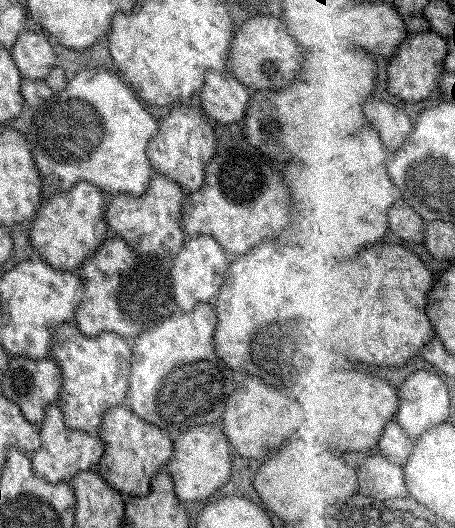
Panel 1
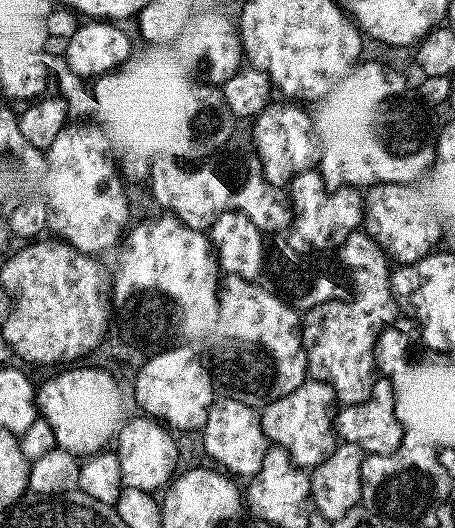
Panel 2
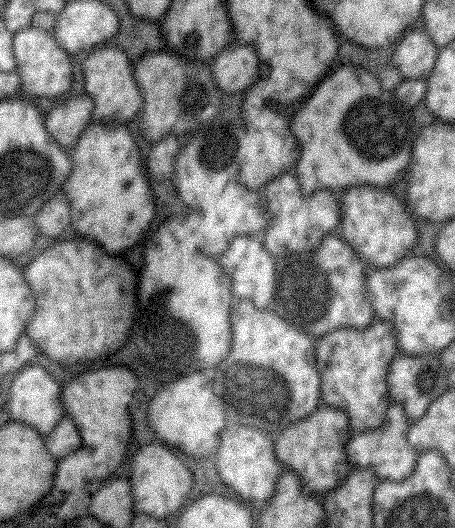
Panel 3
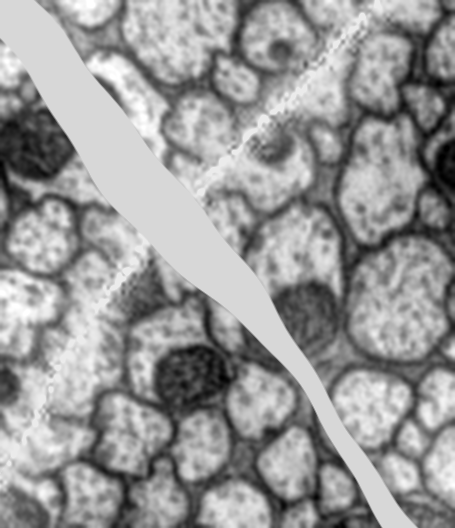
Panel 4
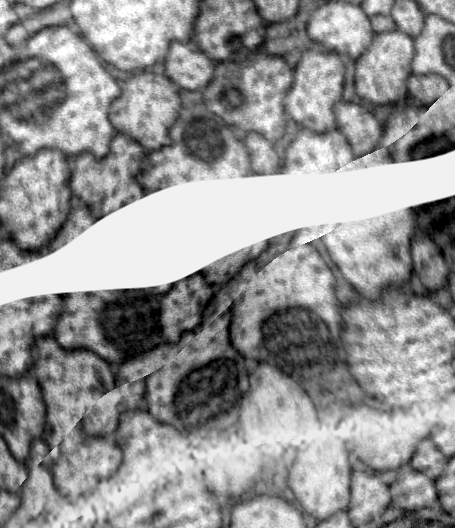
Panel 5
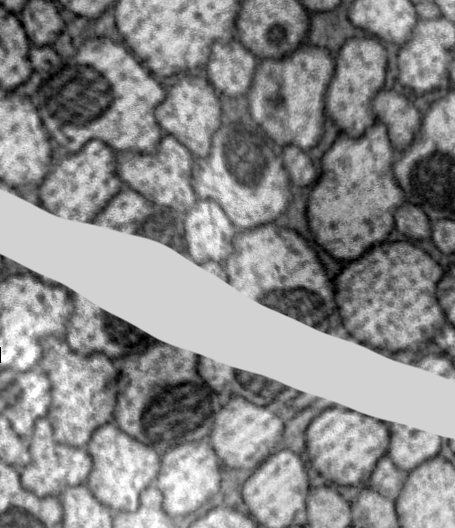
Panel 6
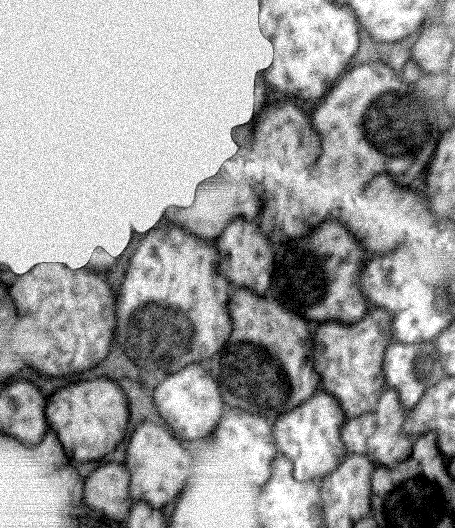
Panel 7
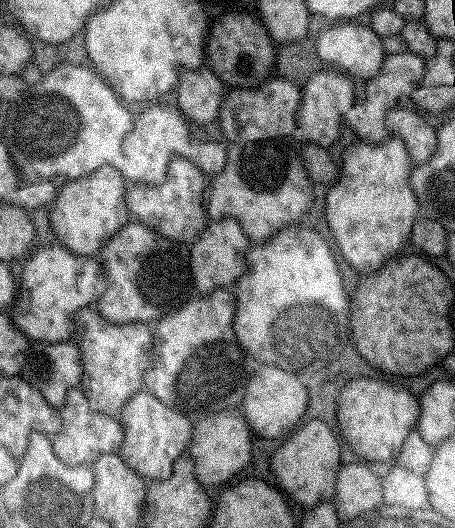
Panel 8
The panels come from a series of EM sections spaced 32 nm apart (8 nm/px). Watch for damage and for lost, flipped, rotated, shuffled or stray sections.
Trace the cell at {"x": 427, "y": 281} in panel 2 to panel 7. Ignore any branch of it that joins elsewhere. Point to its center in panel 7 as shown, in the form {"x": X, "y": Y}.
{"x": 409, "y": 283}

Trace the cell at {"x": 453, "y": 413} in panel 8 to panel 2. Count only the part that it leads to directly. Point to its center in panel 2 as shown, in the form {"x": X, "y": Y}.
{"x": 8, "y": 399}

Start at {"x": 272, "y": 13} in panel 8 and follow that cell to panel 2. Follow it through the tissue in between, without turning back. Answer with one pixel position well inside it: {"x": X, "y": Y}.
{"x": 161, "y": 22}

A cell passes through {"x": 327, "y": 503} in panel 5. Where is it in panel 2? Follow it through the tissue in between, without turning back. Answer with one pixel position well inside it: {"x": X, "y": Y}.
{"x": 147, "y": 454}

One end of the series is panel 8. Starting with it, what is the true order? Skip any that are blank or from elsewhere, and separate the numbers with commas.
8, 7, 6, 1, 4, 5, 3, 2

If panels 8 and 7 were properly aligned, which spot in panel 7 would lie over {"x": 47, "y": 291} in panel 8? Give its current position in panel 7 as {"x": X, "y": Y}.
{"x": 418, "y": 292}

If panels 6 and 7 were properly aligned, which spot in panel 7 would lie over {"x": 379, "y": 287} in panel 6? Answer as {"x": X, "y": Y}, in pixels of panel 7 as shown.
{"x": 72, "y": 305}

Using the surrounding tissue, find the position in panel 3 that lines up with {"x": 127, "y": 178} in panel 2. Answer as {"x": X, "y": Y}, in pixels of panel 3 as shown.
{"x": 152, "y": 176}

